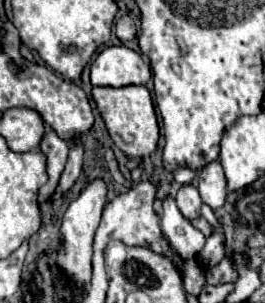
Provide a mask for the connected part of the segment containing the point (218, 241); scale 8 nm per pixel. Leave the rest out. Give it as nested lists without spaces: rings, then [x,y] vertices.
[[[207,204],[201,206],[201,216],[211,224],[213,232],[207,238],[207,244],[203,246],[203,250],[199,254],[199,264],[201,264],[201,268],[211,268],[225,258],[225,234],[223,234],[219,220],[213,214],[213,210]]]

